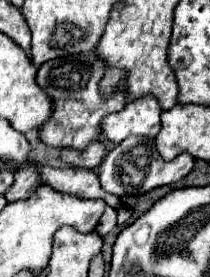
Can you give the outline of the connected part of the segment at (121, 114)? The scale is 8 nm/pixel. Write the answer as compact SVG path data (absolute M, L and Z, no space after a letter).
M149 94L127 102L127 106L101 122L103 138L109 142L121 142L131 134L157 136L161 128L161 106Z

